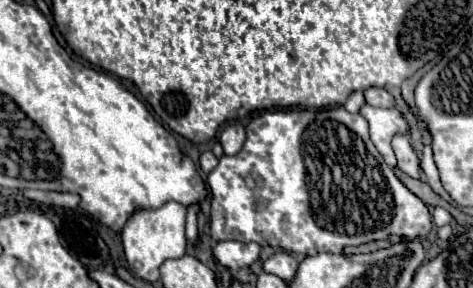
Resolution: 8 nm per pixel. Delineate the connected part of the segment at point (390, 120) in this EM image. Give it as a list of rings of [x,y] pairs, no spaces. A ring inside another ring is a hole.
[[[364,105],[360,113],[370,123],[370,139],[380,151],[380,155],[390,167],[396,167],[396,157],[394,157],[390,141],[396,133],[404,133],[404,115],[400,113],[398,107],[380,109],[372,105]]]

